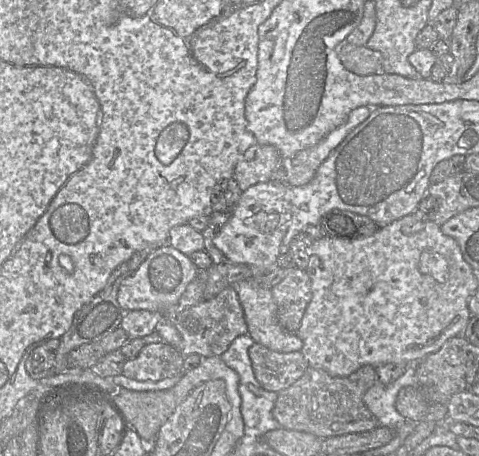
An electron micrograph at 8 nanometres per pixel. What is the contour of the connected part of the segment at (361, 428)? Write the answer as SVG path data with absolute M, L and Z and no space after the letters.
M363 365L345 377L335 377L326 371L308 366L303 375L291 386L278 392L272 414L282 429L311 433L319 438L334 437L349 433L359 433L378 427L376 417L366 407L363 396L374 385L377 372L372 365Z

